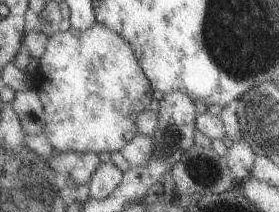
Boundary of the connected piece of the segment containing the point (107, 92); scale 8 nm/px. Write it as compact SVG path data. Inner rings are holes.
M97 23L83 31L68 28L65 31L57 31L53 35L50 35L46 41L45 51L39 58L39 73L41 73L41 83L37 83L36 92L42 103L44 113L44 126L41 133L45 136L47 143L56 152L79 151L97 153L107 151L107 153L111 153L111 151L119 151L123 145L125 145L136 134L135 118L140 111L148 109L149 101L152 99L151 84L143 75L131 46L122 37L119 37L118 33L115 33L114 31L107 29L104 25Z

